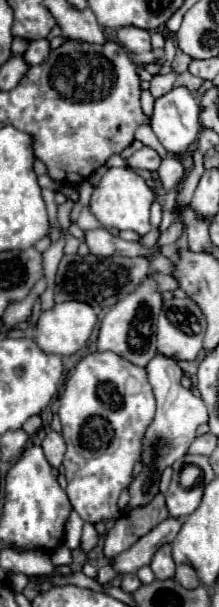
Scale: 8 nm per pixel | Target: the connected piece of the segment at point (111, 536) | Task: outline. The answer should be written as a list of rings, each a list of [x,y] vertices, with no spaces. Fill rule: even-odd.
[[[154,496],[148,508],[136,508],[128,516],[116,520],[116,524],[108,530],[104,540],[104,554],[116,558],[120,552],[128,550],[134,542],[138,542],[144,534],[148,534],[154,526],[168,518],[168,510],[164,504],[164,496]]]

